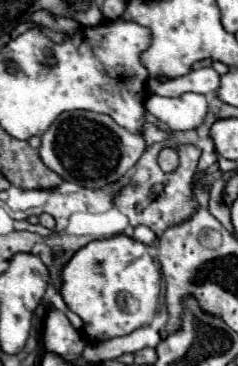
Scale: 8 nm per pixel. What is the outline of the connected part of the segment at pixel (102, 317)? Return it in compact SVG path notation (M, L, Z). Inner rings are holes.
M126 234L108 238L108 240L94 240L88 246L84 246L64 266L62 278L64 278L64 286L60 294L64 302L68 304L68 308L86 322L84 332L90 338L90 342L104 342L116 336L126 336L142 326L148 326L154 314L154 308L158 306L158 298L160 298L158 296L160 294L160 270L154 264L154 258L150 256L150 248Z

